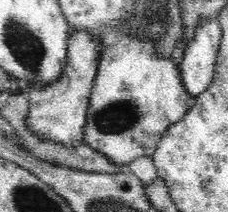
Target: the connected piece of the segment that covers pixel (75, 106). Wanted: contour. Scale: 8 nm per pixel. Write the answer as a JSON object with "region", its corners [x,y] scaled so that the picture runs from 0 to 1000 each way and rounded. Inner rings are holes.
{"region":[[[386,137],[311,142],[294,193],[294,292],[276,344],[197,410],[132,410],[127,524],[114,604],[171,656],[259,675],[285,693],[373,684],[373,571],[390,514],[390,448],[434,316],[434,245],[447,203]]]}

